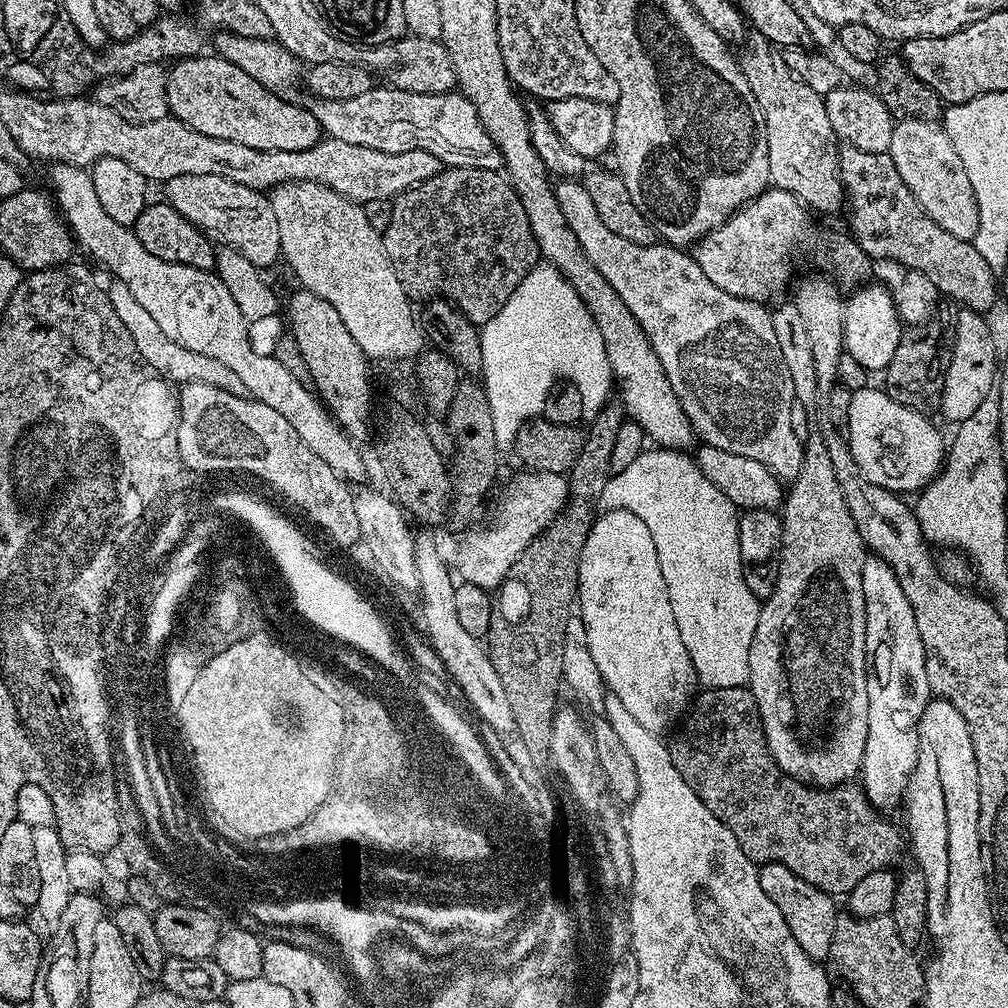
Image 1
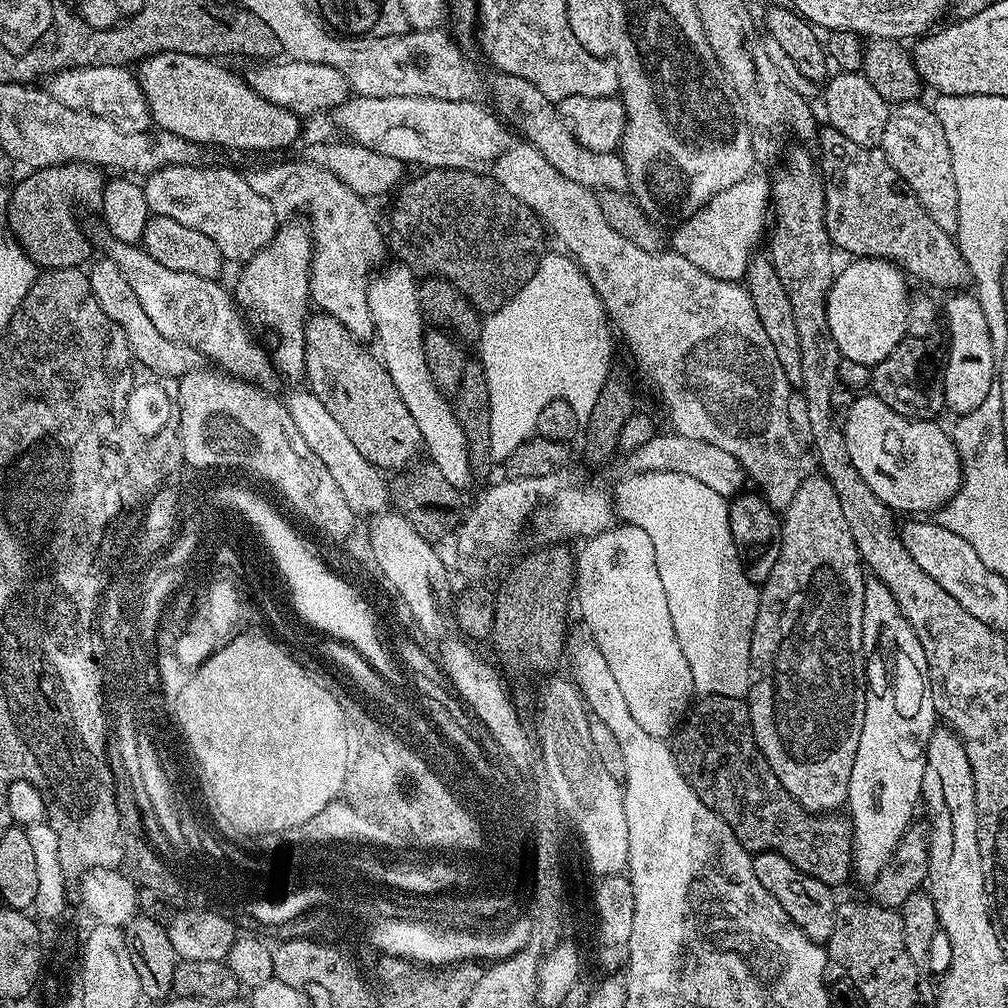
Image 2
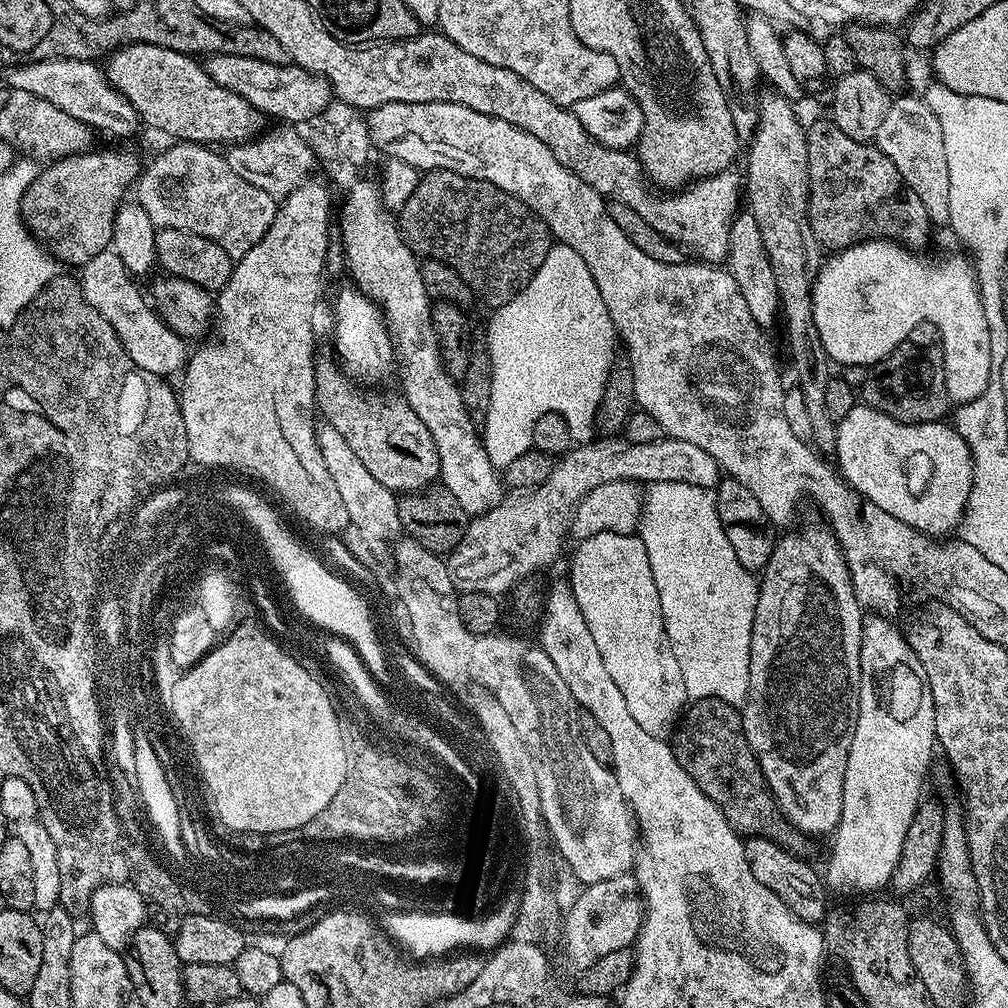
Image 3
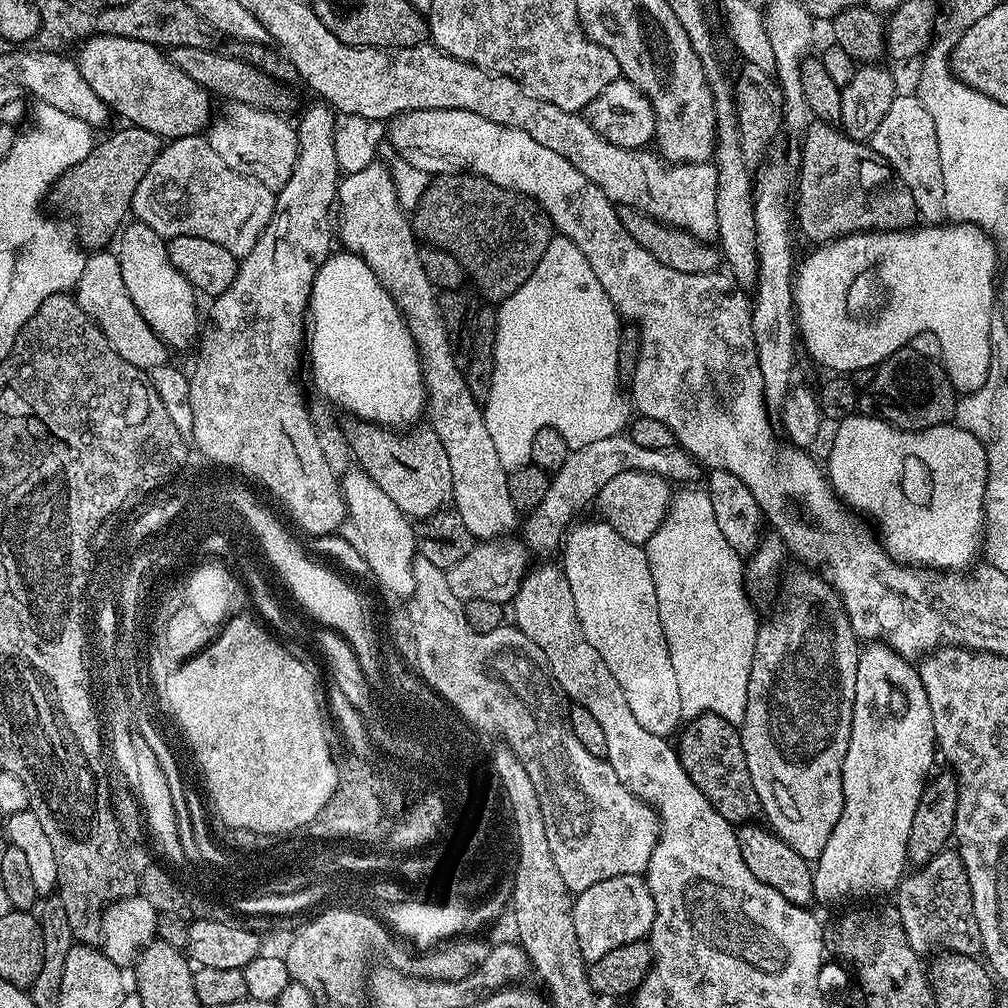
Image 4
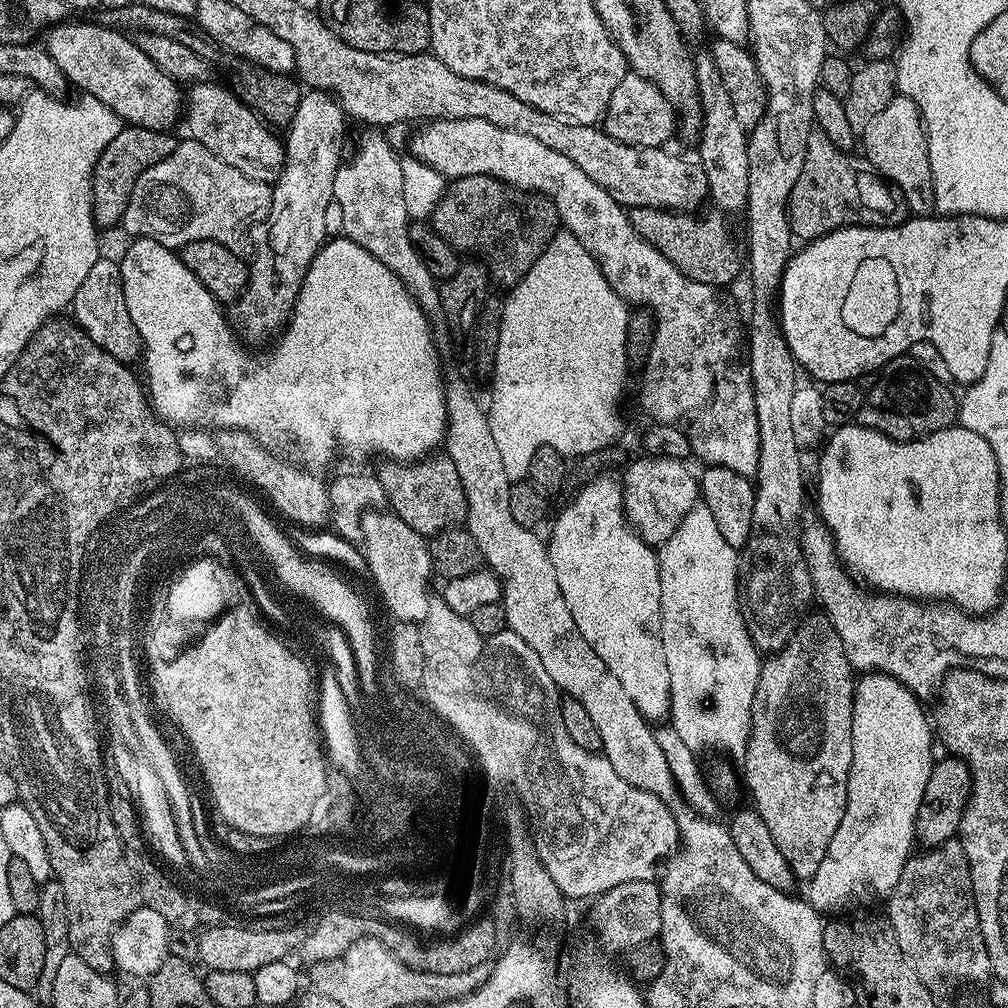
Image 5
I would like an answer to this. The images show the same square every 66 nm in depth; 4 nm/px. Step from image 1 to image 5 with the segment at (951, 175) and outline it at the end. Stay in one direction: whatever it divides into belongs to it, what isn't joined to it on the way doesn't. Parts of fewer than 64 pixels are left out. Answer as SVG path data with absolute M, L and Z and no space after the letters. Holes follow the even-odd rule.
M899 94L893 96L886 110L882 110L882 114L878 114L878 118L874 118L874 122L864 128L862 148L863 144L867 163L904 195L909 213L928 214L933 211L934 182L930 170L928 139L918 106L914 106L910 98Z

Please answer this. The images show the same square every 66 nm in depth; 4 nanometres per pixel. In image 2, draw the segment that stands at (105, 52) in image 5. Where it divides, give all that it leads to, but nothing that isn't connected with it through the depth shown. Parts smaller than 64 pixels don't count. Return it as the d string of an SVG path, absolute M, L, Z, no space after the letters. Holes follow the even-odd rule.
M158 51L139 61L138 78L147 94L153 125L201 146L217 144L220 148L233 148L236 152L276 152L279 148L290 147L300 136L301 117L276 106L274 102L266 102L266 98L259 96L244 81L243 75L216 63L220 62L206 56Z

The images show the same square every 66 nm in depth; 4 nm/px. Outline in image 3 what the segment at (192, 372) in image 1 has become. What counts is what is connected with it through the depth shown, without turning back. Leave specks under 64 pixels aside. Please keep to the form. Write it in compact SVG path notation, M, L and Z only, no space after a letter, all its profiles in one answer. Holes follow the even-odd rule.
M109 250L90 258L90 262L79 269L78 279L86 302L90 302L90 306L94 306L94 310L98 310L98 314L102 314L110 326L114 326L114 332L118 334L126 354L130 354L139 368L165 378L172 378L175 372L177 375L183 369L190 355L189 345L184 337L161 320L159 311L149 303L146 296L144 301L144 296L136 285L139 283L126 270L116 251Z

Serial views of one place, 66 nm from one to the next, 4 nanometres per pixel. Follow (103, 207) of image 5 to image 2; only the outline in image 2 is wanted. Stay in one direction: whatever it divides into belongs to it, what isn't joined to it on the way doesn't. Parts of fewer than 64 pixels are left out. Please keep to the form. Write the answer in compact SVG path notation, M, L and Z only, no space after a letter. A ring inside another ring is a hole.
M55 164L49 168L38 168L29 171L27 175L28 177L26 177L16 189L11 189L8 197L8 231L10 235L12 235L12 237L19 242L20 249L35 262L37 269L47 270L50 268L78 268L87 265L89 261L93 259L92 252L94 253L94 244L90 239L89 233L87 231L83 232L83 230L80 229L79 222L76 221L76 212L72 209L72 196L81 196L84 200L90 199L91 196L99 197L101 193L103 193L106 183L105 173L101 171L101 169L97 168L95 164Z

